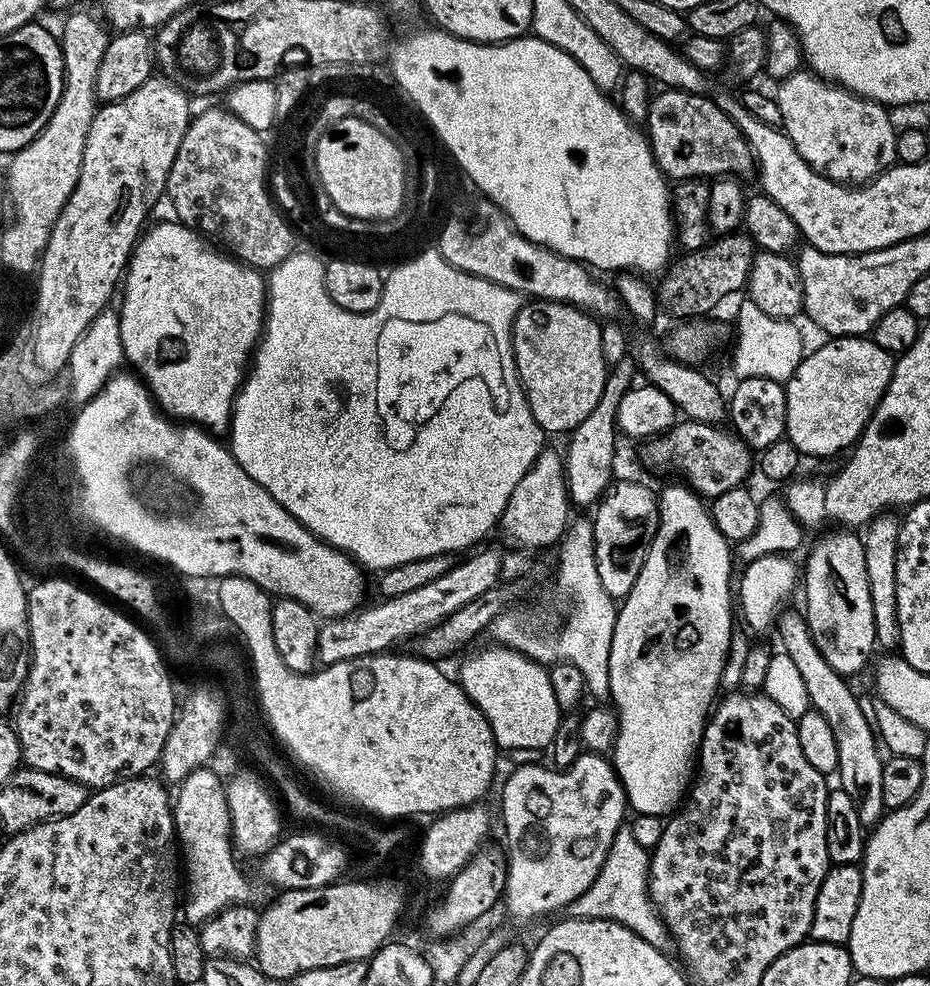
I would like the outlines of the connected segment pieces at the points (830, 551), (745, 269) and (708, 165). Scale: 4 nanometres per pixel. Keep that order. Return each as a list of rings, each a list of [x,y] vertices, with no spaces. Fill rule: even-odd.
[[[832,530],[824,535],[811,550],[806,560],[806,574],[802,576],[806,594],[804,617],[815,645],[831,668],[840,675],[851,676],[865,666],[876,648],[864,543],[850,530]]]
[[[744,232],[717,237],[699,248],[698,251],[683,253],[679,257],[679,262],[675,261],[660,278],[662,280],[656,286],[657,305],[663,310],[663,313],[665,310],[666,313],[674,317],[674,320],[689,320],[709,315],[708,312],[712,311],[732,292],[745,289],[755,253],[756,247],[751,236]]]
[[[663,89],[651,99],[646,119],[646,134],[655,158],[656,165],[667,179],[681,180],[707,179],[712,180],[724,175],[738,178],[748,175],[755,169],[755,160],[749,150],[744,136],[736,123],[722,110],[718,109],[715,99],[701,93]]]

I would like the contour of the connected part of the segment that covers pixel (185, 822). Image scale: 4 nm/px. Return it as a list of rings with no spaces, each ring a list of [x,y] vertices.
[[[205,766],[194,770],[174,792],[174,819],[178,848],[182,853],[183,867],[186,869],[186,888],[188,884],[188,901],[185,904],[183,901],[182,916],[193,926],[203,924],[210,917],[216,916],[224,908],[231,908],[234,904],[255,905],[255,900],[260,900],[264,896],[258,885],[251,884],[240,873],[231,839],[225,833],[223,836],[212,828],[204,828],[204,820],[224,822],[228,819],[225,781],[219,780],[210,769],[211,767]]]

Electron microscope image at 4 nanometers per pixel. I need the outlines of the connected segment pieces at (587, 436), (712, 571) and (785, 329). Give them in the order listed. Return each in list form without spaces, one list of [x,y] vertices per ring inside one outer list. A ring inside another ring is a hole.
[[[627,355],[611,365],[599,404],[586,416],[579,426],[569,433],[568,446],[564,449],[564,465],[567,474],[568,495],[573,505],[586,506],[597,503],[612,482],[612,458],[618,445],[616,416],[622,398],[633,387],[633,378],[638,374],[638,362]]]
[[[677,482],[659,489],[658,495],[658,530],[630,594],[619,605],[610,647],[610,700],[620,723],[610,759],[624,787],[628,808],[636,814],[664,818],[681,807],[689,791],[704,725],[724,676],[724,663],[732,644],[734,548],[714,526],[709,505],[687,484]]]
[[[741,299],[740,309],[736,312],[736,349],[732,352],[732,368],[739,379],[770,378],[786,382],[798,370],[806,355],[804,336],[792,322],[781,322],[762,314],[750,299]]]

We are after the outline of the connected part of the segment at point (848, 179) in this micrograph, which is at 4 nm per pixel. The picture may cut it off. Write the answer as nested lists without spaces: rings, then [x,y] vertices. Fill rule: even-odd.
[[[811,70],[790,74],[775,87],[778,110],[782,110],[782,131],[792,139],[798,154],[802,154],[817,172],[840,184],[859,186],[897,163],[897,129],[892,128],[885,105],[865,96],[855,96]]]

